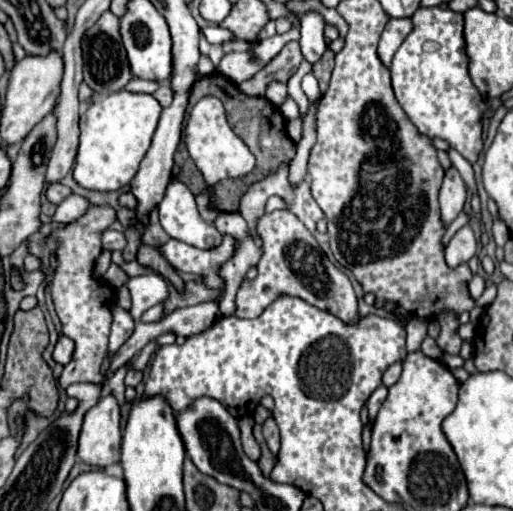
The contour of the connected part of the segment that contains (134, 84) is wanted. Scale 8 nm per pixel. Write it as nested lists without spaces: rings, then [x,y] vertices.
[[[131,79],[125,85],[125,91],[129,93],[153,93],[159,87],[157,81],[141,81],[141,79]]]

